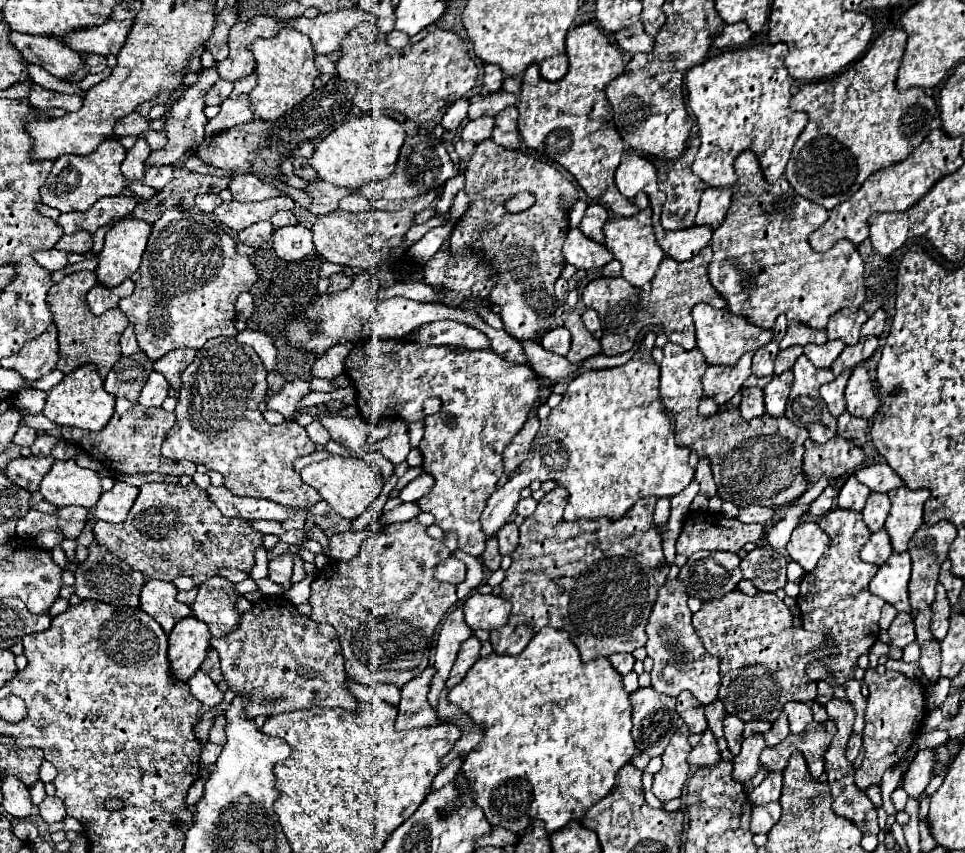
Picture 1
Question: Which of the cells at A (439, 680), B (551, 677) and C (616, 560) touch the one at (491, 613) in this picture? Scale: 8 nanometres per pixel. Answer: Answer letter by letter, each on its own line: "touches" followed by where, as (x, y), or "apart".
A: touches (464, 617)
B: apart
C: touches (509, 614)

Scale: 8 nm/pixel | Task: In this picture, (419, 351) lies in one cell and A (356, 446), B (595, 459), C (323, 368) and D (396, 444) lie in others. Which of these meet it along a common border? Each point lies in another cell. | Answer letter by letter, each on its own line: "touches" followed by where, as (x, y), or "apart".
A: touches (365, 420)
B: touches (481, 514)
C: touches (348, 356)
D: touches (401, 418)

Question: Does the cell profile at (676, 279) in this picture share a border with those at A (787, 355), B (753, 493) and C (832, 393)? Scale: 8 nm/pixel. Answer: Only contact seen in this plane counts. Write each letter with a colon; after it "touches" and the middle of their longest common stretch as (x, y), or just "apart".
A: apart
B: touches (681, 346)
C: apart

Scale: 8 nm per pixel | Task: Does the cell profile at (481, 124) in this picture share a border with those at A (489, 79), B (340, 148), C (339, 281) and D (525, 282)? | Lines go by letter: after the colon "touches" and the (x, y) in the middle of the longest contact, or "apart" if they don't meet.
A: apart
B: apart
C: apart
D: touches (483, 139)

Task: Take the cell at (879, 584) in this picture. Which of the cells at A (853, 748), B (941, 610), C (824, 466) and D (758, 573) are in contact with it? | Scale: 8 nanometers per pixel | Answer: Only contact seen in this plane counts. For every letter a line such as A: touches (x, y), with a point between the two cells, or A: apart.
A: apart
B: apart
C: apart
D: apart

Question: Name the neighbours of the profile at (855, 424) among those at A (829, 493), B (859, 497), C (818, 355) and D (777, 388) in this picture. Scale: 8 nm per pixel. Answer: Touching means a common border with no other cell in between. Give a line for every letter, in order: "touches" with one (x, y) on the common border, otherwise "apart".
A: apart
B: apart
C: apart
D: apart

